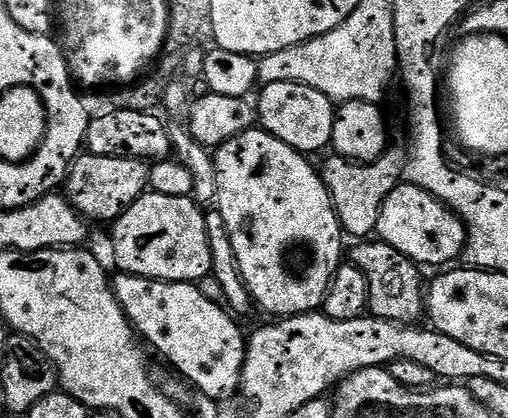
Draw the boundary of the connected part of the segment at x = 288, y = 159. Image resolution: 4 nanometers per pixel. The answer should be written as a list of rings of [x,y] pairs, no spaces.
[[[259,126],[250,128],[247,132],[237,134],[237,138],[220,144],[218,148],[214,149],[213,159],[216,168],[215,199],[217,201],[217,209],[225,220],[225,226],[227,227],[228,234],[231,236],[233,254],[236,255],[239,273],[250,292],[252,301],[258,307],[260,304],[265,311],[272,312],[275,315],[272,317],[275,318],[286,318],[316,311],[322,305],[324,298],[327,297],[331,280],[335,277],[335,272],[339,269],[339,265],[344,259],[343,240],[345,241],[345,233],[340,225],[339,216],[335,213],[331,195],[327,187],[323,185],[322,175],[317,171],[316,165],[314,168],[307,161],[310,159],[304,153],[297,151],[293,146],[289,146],[285,142],[281,142],[271,132]]]

